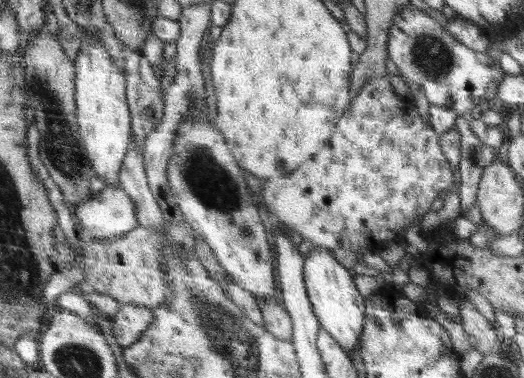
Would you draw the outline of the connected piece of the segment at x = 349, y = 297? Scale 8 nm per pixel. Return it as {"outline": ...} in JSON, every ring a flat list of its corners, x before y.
{"outline":[[314,245,304,256,304,280,309,301,312,302,312,309,319,318,320,326,344,349,344,352,349,352,349,356,354,352,359,354,364,334,363,320,367,320,367,306,363,304,363,296,355,290,353,278,347,272,347,268,336,259,330,249]]}

